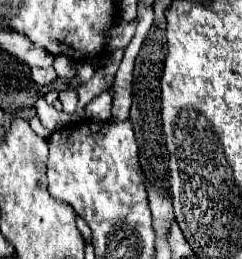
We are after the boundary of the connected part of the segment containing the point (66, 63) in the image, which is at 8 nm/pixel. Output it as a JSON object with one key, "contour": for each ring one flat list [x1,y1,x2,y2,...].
{"contour":[[56,56,54,58,54,70,56,70,58,76,66,76,66,78,76,76,76,68,74,68,72,60,66,58,66,56]]}

